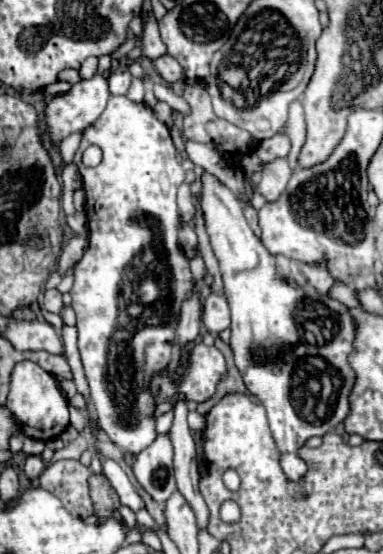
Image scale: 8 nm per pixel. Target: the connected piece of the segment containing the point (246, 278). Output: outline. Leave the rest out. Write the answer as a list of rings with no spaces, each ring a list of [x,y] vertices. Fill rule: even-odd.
[[[204,172],[200,180],[204,226],[220,264],[232,316],[228,344],[234,354],[234,364],[246,388],[268,412],[270,430],[282,452],[282,470],[290,480],[298,482],[308,472],[308,466],[298,458],[296,450],[308,438],[332,432],[350,414],[348,396],[356,372],[348,356],[354,350],[356,322],[352,322],[348,306],[328,296],[336,280],[330,276],[324,260],[316,264],[294,262],[298,270],[296,276],[282,276],[278,264],[272,264],[272,254],[268,254],[244,220],[240,198],[210,172]],[[304,298],[320,300],[330,310],[330,314],[318,316],[318,328],[300,328],[298,320],[294,320],[296,304]]]

